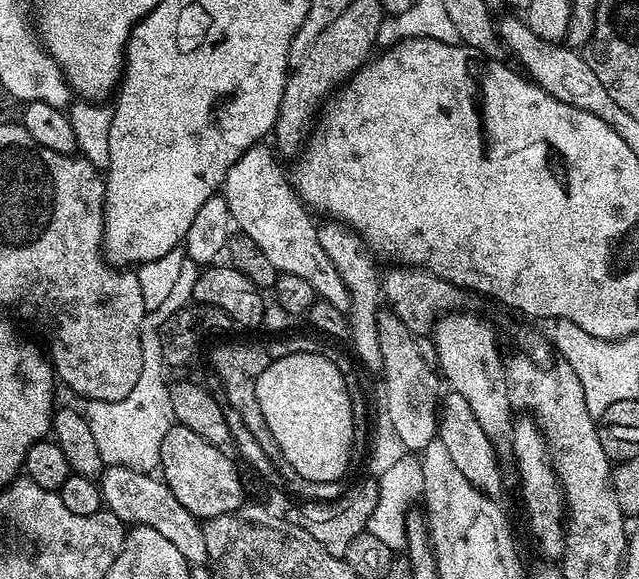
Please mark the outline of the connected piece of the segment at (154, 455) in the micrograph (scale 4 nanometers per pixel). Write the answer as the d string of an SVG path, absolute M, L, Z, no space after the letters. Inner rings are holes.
M185 258L179 277L167 299L159 304L158 309L145 311L140 327L142 374L138 374L138 383L135 384L134 390L130 390L130 394L126 394L126 398L118 402L89 400L83 409L84 417L90 422L98 454L102 454L105 465L117 464L126 466L131 472L149 474L155 473L160 467L162 438L166 438L166 430L170 430L176 423L174 406L170 406L170 384L169 381L164 381L166 365L162 354L160 325L166 322L166 318L170 318L170 314L178 314L193 303L194 282L198 282L201 271L201 265Z

